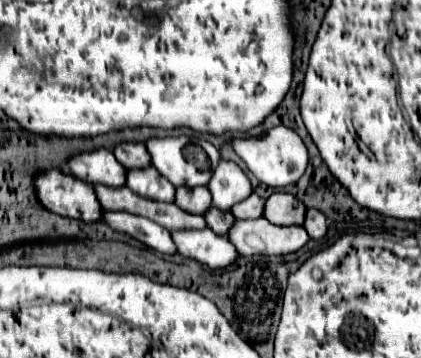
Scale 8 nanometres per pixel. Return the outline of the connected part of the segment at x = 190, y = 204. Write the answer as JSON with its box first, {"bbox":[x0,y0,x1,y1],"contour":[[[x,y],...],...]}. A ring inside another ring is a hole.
{"bbox":[176,187,212,215],"contour":[[[200,187],[200,189],[176,189],[176,205],[188,213],[194,215],[204,215],[210,205],[212,205],[212,197],[208,187]]]}

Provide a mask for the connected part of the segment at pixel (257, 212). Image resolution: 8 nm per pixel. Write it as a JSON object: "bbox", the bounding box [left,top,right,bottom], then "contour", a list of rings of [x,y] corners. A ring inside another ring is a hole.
{"bbox":[232,193,264,219],"contour":[[[252,193],[246,201],[232,207],[232,215],[236,219],[258,219],[264,213],[264,199],[256,193]]]}

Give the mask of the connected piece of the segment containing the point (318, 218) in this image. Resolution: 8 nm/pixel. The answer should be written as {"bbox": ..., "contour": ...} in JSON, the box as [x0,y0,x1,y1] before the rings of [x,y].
{"bbox":[304,209,328,239],"contour":[[[308,209],[304,229],[308,229],[308,235],[312,239],[322,239],[326,235],[326,231],[328,231],[328,219],[318,209]]]}

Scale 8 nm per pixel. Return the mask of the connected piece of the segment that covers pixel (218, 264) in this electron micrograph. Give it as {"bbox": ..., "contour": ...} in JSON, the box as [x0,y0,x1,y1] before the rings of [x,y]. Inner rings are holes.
{"bbox":[172,229,240,271],"contour":[[[188,229],[188,231],[172,231],[178,253],[190,259],[196,259],[208,265],[212,271],[226,269],[234,265],[240,257],[236,247],[228,237],[216,235],[212,229]]]}

